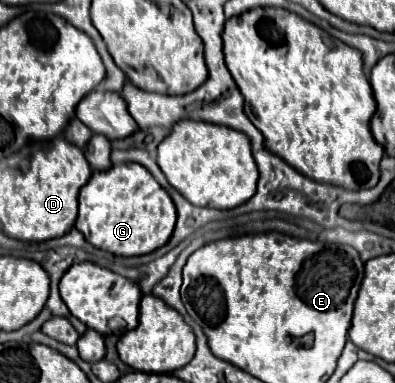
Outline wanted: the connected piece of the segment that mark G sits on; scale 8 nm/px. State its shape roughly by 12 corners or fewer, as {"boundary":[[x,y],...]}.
{"boundary":[[140,164],[92,174],[76,230],[142,256],[176,224],[168,192]]}

